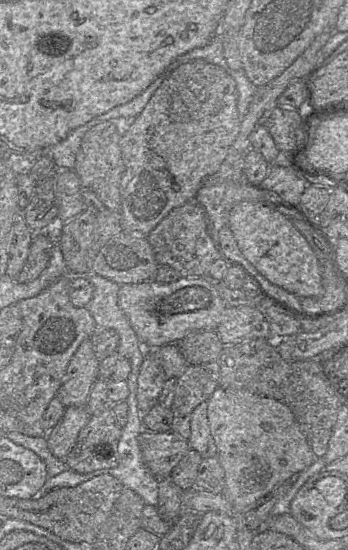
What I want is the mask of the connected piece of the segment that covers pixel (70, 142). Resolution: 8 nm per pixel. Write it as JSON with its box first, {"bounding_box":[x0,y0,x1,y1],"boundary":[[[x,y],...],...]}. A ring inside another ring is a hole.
{"bounding_box":[48,118,98,170],"boundary":[[[93,118],[89,122],[73,129],[64,139],[53,145],[48,152],[58,170],[73,170],[76,154],[85,133],[98,124]]]}

